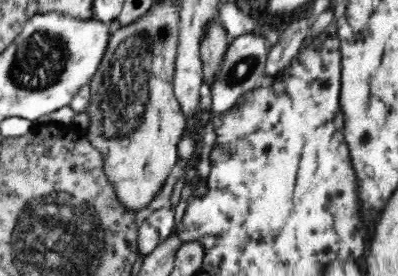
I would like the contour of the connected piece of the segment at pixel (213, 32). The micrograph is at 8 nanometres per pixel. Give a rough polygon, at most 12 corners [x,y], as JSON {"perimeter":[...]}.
{"perimeter":[[205,23],[199,56],[205,82],[219,70],[229,38],[221,23]]}

